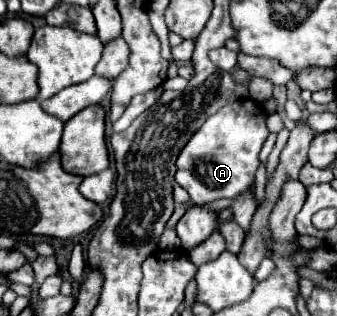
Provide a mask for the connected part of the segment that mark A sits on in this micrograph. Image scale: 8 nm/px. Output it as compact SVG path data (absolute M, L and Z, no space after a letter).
M252 98L226 104L214 116L210 116L182 148L176 160L176 182L190 194L190 200L196 204L218 198L236 198L254 182L256 158L268 134L266 112L262 106L256 106Z

